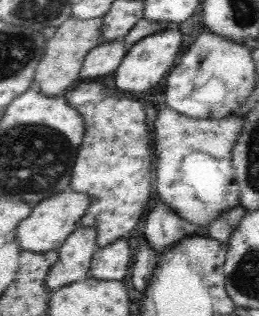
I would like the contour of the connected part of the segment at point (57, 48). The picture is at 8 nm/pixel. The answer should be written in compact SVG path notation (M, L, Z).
M97 17L95 19L73 19L67 18L57 31L47 40L45 52L41 56L41 62L35 70L35 83L39 84L39 90L42 95L50 97L66 97L78 82L81 81L81 66L87 52L91 48L103 43L101 37L101 29L103 19Z

